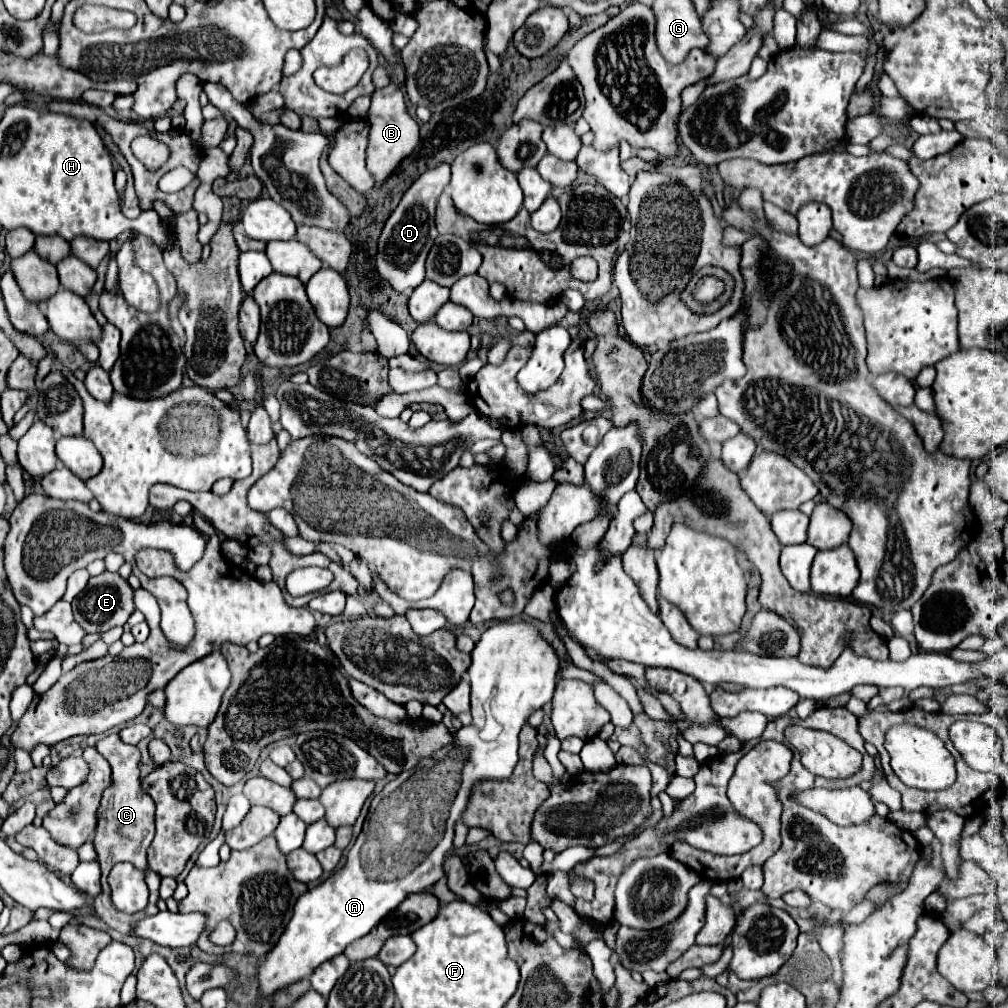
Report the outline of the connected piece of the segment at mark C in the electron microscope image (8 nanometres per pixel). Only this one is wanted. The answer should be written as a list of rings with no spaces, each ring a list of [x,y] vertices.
[[[117,733],[107,735],[105,739],[97,741],[97,751],[109,761],[111,765],[111,785],[105,789],[101,797],[101,805],[97,809],[97,831],[95,831],[95,851],[101,865],[101,893],[95,899],[95,911],[97,915],[111,927],[111,929],[127,929],[129,921],[135,921],[135,917],[145,917],[151,913],[157,913],[157,899],[159,899],[159,883],[161,877],[157,873],[147,873],[147,887],[149,887],[149,905],[143,909],[143,915],[125,915],[119,911],[111,901],[111,891],[107,885],[107,875],[115,863],[133,863],[137,869],[147,869],[145,853],[155,837],[155,803],[153,799],[143,791],[141,787],[141,751],[137,745],[123,743]]]

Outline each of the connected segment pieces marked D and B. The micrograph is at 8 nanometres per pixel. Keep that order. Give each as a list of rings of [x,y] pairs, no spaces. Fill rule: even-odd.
[[[443,163],[431,171],[425,171],[403,195],[397,209],[387,219],[387,225],[383,227],[383,233],[379,237],[379,251],[377,251],[377,269],[383,279],[391,283],[393,289],[397,289],[403,295],[409,295],[423,279],[425,279],[425,259],[427,253],[437,237],[435,229],[435,207],[439,195],[445,191],[449,183],[451,165]]]
[[[389,83],[387,89],[377,89],[371,95],[369,109],[369,145],[367,145],[367,169],[375,177],[375,181],[385,181],[391,175],[391,169],[399,165],[403,157],[407,157],[419,143],[419,123],[409,115],[405,107],[405,97],[395,83]]]

